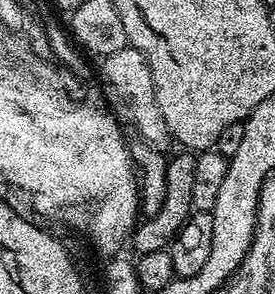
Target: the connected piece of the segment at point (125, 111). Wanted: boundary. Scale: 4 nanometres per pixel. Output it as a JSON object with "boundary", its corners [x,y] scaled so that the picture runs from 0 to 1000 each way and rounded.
{"boundary":[[[462,156],[451,170],[422,170],[422,184],[367,194],[364,218],[375,272],[367,282],[378,289],[378,327],[396,364],[447,412],[458,405],[476,422],[469,432],[505,449],[556,503],[604,510],[604,500],[625,490],[625,466],[596,415],[596,388],[582,388],[553,238],[524,180],[502,163]]]}

